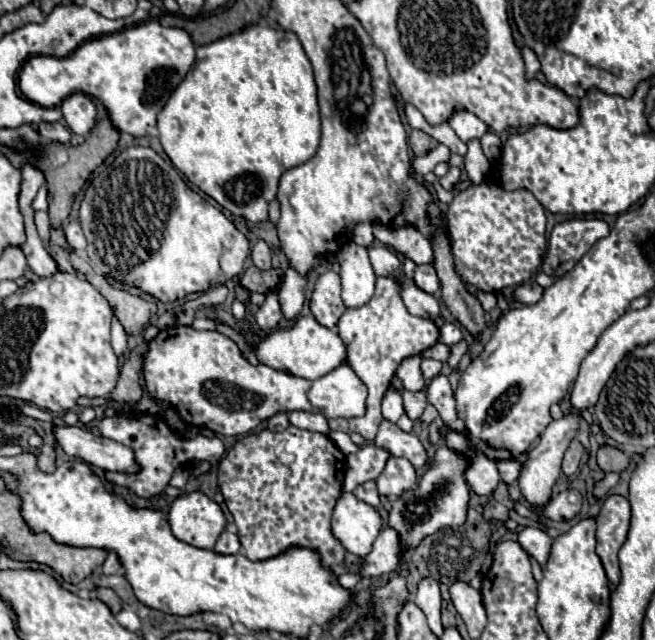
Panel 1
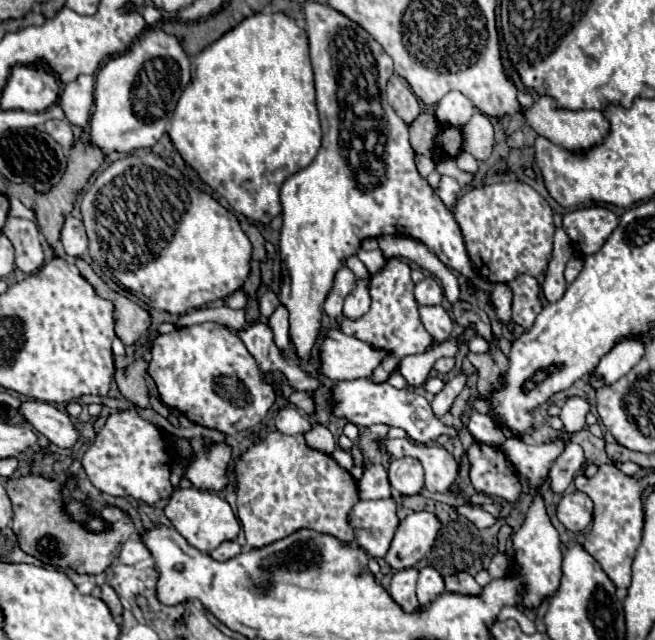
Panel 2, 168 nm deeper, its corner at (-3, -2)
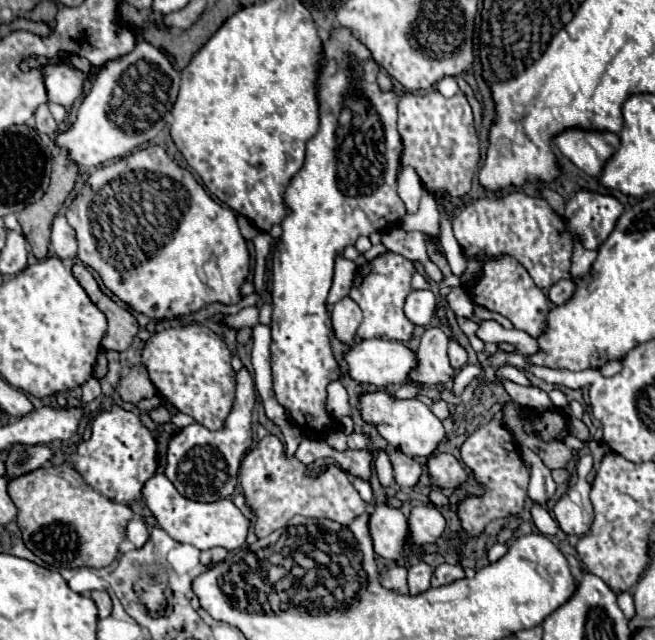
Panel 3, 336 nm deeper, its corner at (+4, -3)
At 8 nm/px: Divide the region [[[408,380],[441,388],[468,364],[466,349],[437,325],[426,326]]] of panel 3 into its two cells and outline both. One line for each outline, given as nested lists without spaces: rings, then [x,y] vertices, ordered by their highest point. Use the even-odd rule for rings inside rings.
[[[437,325],[426,326],[424,332],[408,380],[441,388],[456,374],[448,359],[450,337]]]
[[[455,337],[450,338],[448,346],[448,359],[450,367],[456,371],[456,373],[468,364],[468,358],[466,349],[464,349]]]

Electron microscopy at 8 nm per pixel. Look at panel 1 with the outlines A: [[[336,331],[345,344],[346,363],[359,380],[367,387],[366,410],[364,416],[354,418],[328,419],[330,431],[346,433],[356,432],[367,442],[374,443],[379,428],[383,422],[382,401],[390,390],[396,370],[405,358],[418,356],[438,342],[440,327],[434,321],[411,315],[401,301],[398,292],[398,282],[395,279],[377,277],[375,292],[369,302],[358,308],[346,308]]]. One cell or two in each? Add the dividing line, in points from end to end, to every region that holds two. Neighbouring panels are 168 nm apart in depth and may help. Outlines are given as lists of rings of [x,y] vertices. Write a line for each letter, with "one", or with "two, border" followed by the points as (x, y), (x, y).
A: one

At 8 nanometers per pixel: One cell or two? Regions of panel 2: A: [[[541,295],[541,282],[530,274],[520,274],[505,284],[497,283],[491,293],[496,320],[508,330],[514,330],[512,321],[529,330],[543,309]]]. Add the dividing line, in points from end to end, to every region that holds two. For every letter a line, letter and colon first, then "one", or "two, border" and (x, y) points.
A: two, border (505, 284), (511, 293), (510, 313), (512, 320)

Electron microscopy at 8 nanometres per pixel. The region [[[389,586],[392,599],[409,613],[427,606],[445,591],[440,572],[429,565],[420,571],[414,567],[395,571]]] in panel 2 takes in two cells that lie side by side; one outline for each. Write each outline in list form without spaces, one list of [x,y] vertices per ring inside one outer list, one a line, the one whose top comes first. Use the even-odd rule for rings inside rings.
[[[427,565],[419,571],[417,578],[417,600],[420,607],[425,607],[434,598],[440,596],[445,591],[445,582],[438,570]]]
[[[414,567],[395,571],[390,583],[389,593],[392,599],[406,612],[412,613],[420,608],[417,600],[417,578],[419,571]]]

